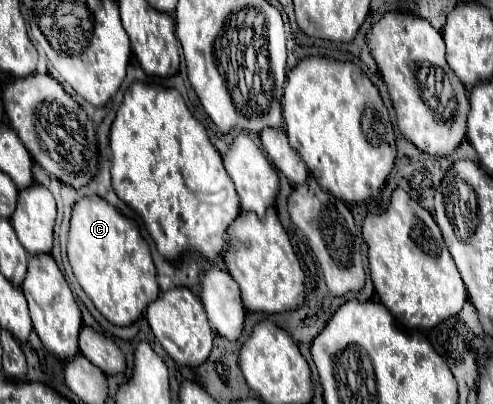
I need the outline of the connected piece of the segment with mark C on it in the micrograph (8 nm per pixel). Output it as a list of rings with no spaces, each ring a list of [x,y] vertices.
[[[99,196],[81,198],[75,204],[67,254],[77,282],[93,300],[95,308],[115,326],[133,324],[159,296],[151,252],[137,224],[121,216]]]

